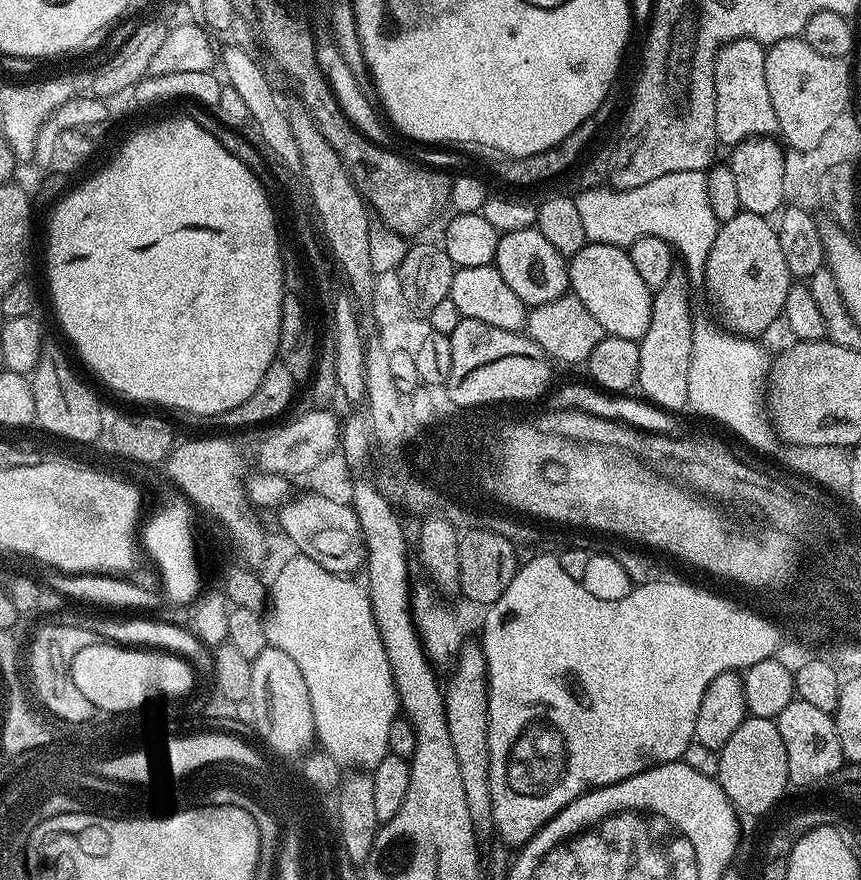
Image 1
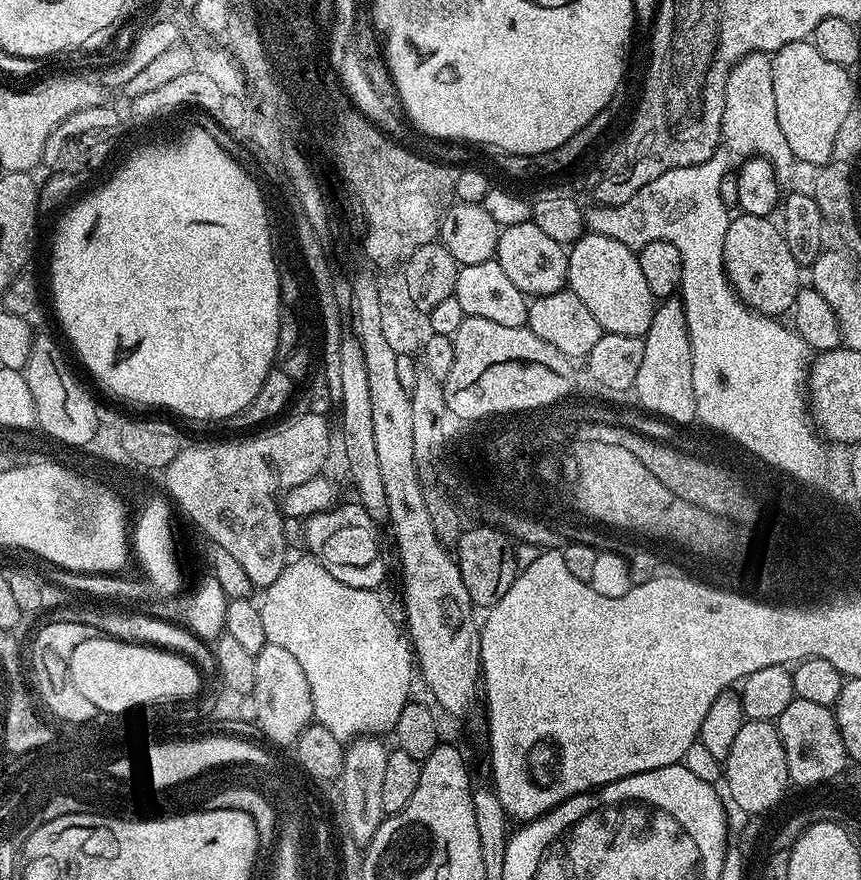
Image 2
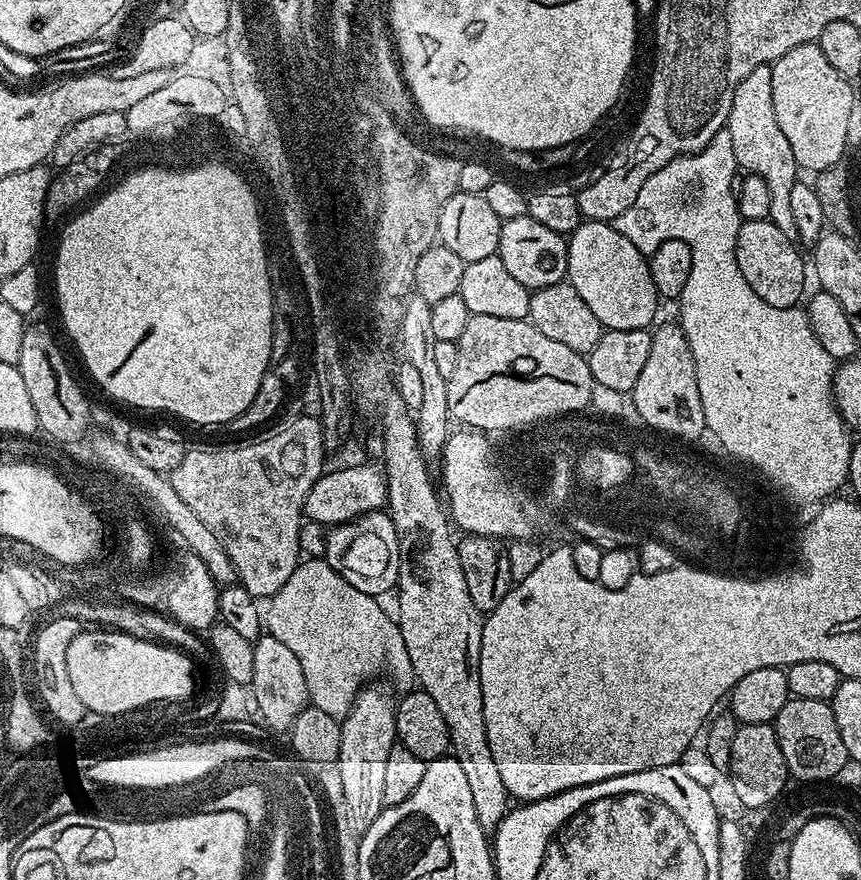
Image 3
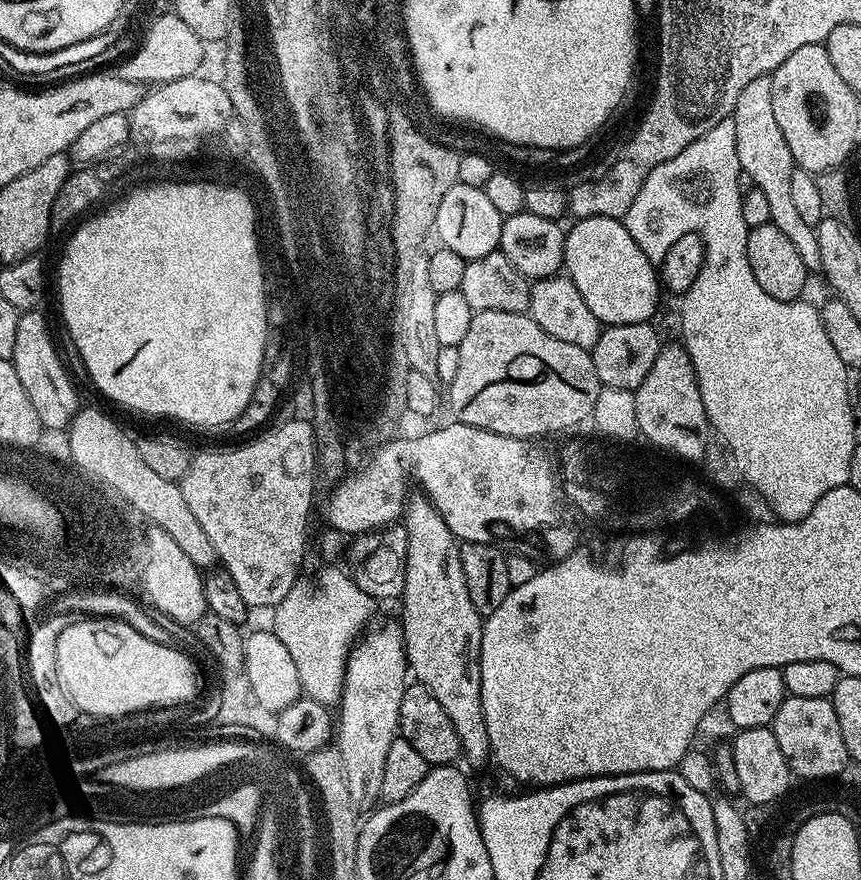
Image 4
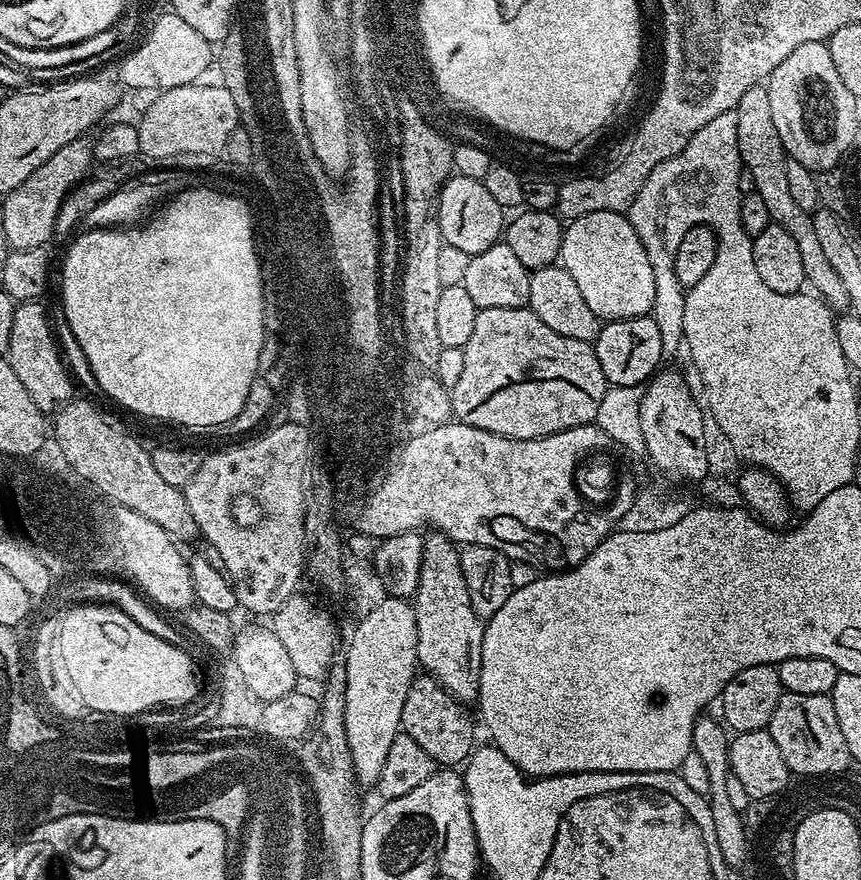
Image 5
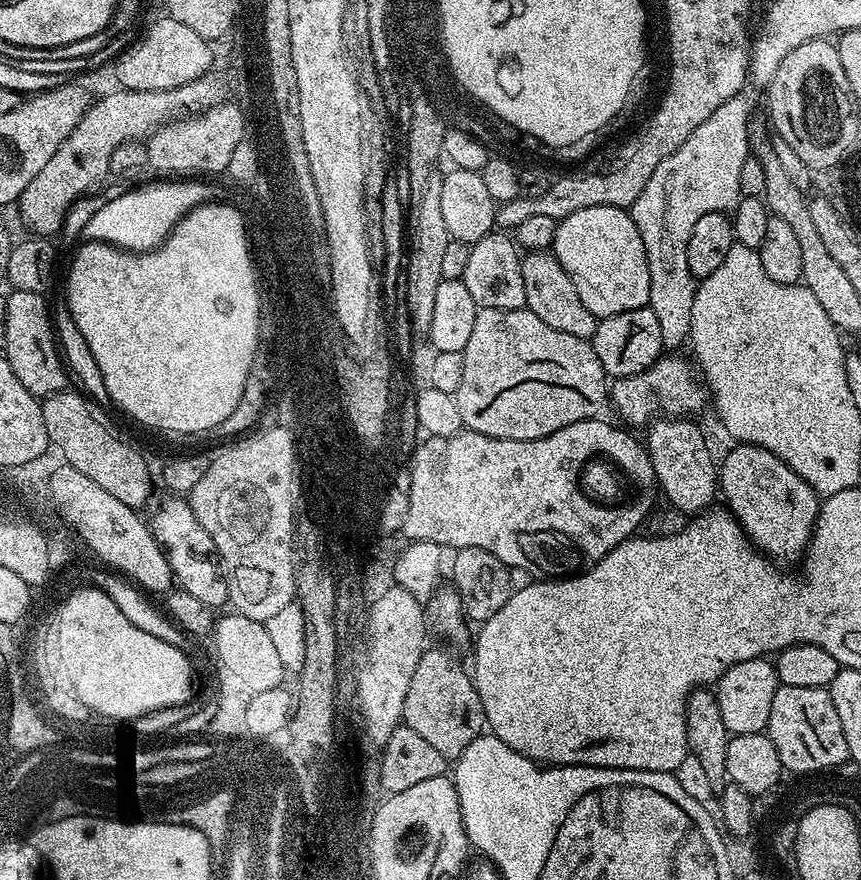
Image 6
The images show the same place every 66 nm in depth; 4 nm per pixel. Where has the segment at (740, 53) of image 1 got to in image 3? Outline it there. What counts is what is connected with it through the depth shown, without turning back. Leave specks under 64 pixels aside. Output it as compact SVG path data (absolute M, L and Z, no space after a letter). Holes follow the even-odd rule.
M763 64L734 90L734 102L730 102L730 114L726 125L734 146L734 158L737 165L745 173L758 176L766 182L770 189L770 214L768 219L782 230L782 234L795 237L794 214L790 207L790 194L797 181L798 165L794 158L794 150L790 150L790 142L786 142L786 134L778 130L778 118L774 118L774 78L769 65Z

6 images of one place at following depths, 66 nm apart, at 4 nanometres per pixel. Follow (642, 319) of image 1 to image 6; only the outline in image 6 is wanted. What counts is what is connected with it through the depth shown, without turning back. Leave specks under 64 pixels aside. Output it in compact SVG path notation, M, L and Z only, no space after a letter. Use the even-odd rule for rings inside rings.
M589 206L559 221L550 249L570 274L578 298L598 318L645 307L650 298L646 248L631 211L618 206Z

